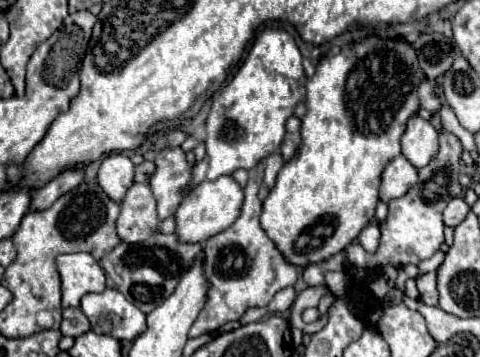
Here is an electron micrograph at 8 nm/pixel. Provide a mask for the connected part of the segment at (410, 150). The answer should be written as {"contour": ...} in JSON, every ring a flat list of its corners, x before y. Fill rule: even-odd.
{"contour":[[418,113,408,119,406,131,402,135,402,155,410,159,414,167,428,165,430,157,438,151,438,131,430,121,422,119]]}

